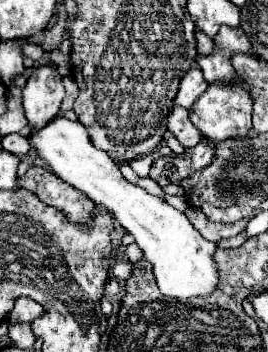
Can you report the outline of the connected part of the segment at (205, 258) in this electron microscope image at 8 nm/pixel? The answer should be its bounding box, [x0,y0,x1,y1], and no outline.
[29,115,219,297]

